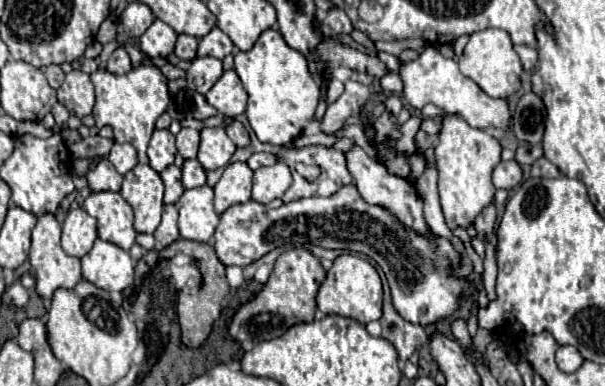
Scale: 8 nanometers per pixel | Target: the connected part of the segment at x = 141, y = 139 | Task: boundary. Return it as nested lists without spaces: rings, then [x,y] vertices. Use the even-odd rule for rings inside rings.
[[[141,64],[131,68],[127,74],[117,76],[107,72],[105,68],[97,68],[91,74],[91,82],[95,87],[95,104],[92,115],[97,128],[111,126],[115,142],[133,144],[139,154],[139,164],[149,164],[147,146],[155,130],[157,118],[167,110],[169,94],[167,94],[167,78],[159,72],[157,66]]]

